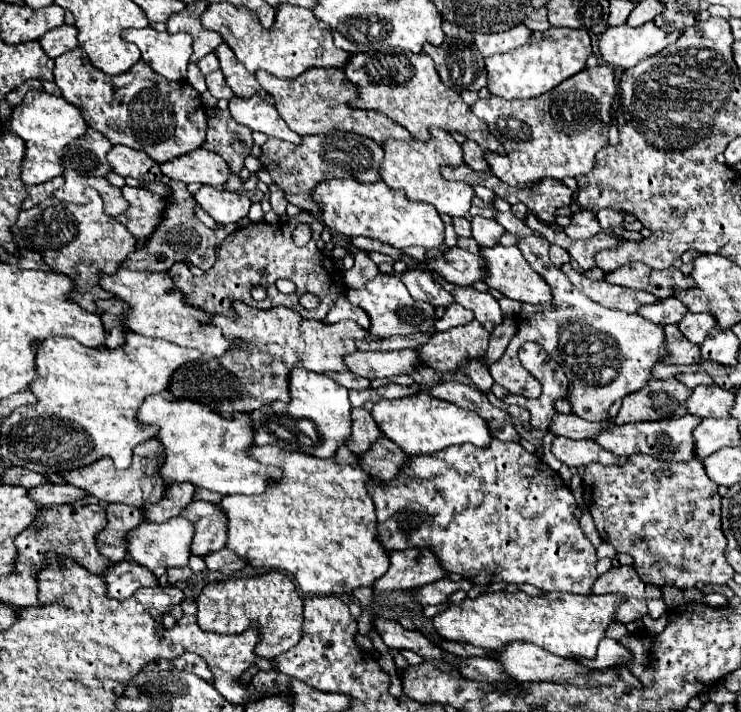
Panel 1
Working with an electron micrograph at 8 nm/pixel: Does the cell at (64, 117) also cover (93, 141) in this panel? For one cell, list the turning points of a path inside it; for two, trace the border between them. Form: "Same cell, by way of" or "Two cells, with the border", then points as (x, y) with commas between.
Two cells, with the border (63, 168), (61, 159), (64, 156), (65, 147), (73, 143), (74, 140), (82, 139), (82, 136), (86, 135), (87, 127)

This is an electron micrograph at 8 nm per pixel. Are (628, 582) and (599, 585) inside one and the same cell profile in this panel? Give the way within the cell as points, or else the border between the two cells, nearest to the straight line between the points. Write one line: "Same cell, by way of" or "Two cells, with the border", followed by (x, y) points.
Same cell, by way of (611, 588)

